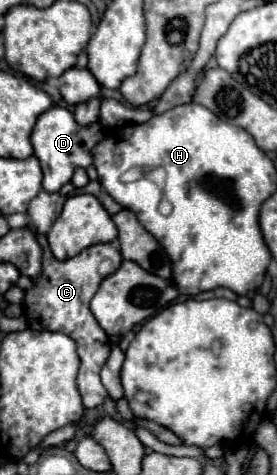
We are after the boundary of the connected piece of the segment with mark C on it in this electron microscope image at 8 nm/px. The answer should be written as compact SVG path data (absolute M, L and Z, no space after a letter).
M36 235L36 239L38 239L44 255L42 255L42 273L36 279L32 279L34 285L24 291L22 309L26 315L28 327L34 331L46 331L46 329L60 331L76 341L78 357L80 357L78 391L82 395L84 407L88 407L88 409L98 407L98 405L102 405L102 401L106 397L106 389L100 383L100 369L110 355L110 341L90 311L90 299L94 297L100 281L104 279L104 273L100 273L102 261L104 259L110 261L110 265L112 265L110 273L114 273L122 263L120 249L114 247L112 243L98 243L98 245L90 245L82 253L78 253L66 261L58 261L48 247L46 235Z

